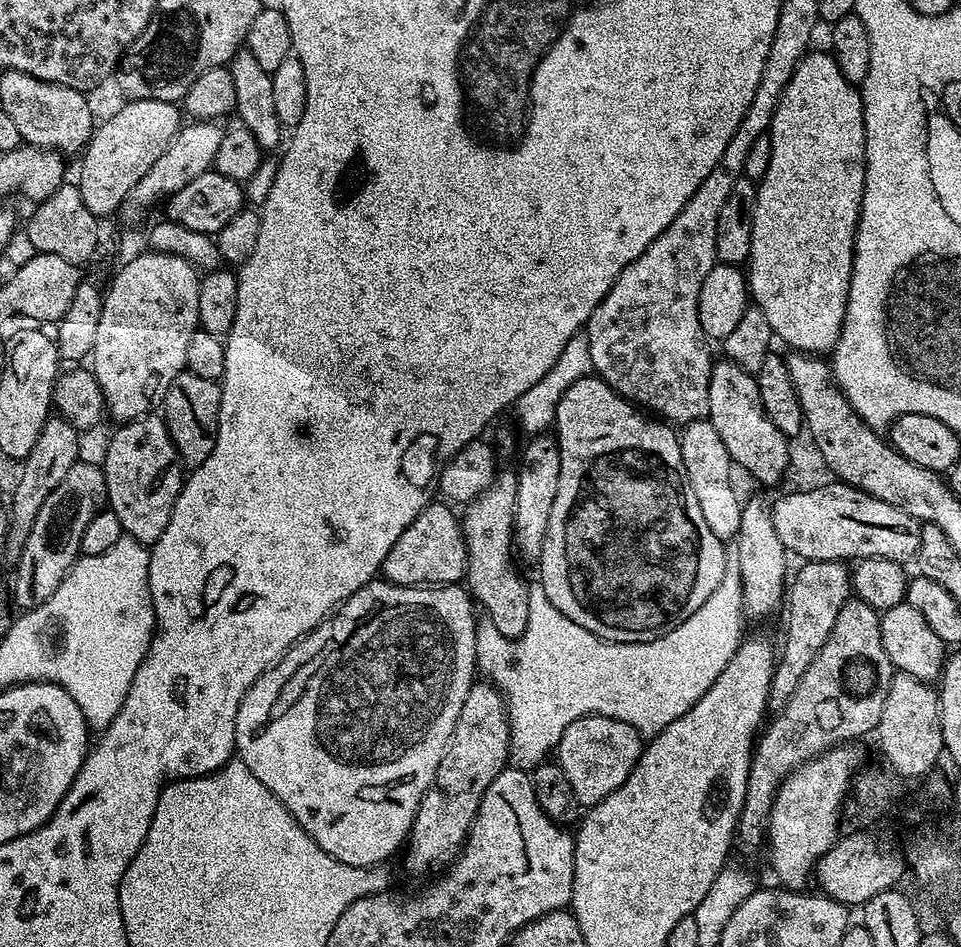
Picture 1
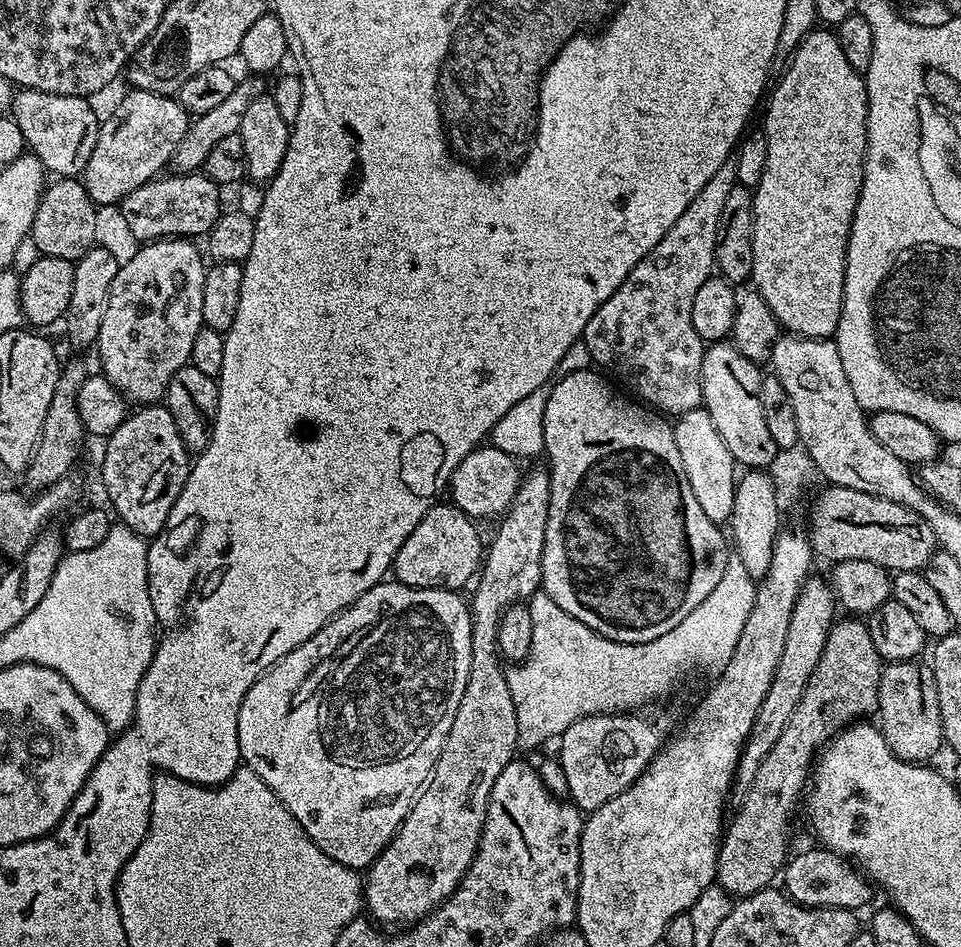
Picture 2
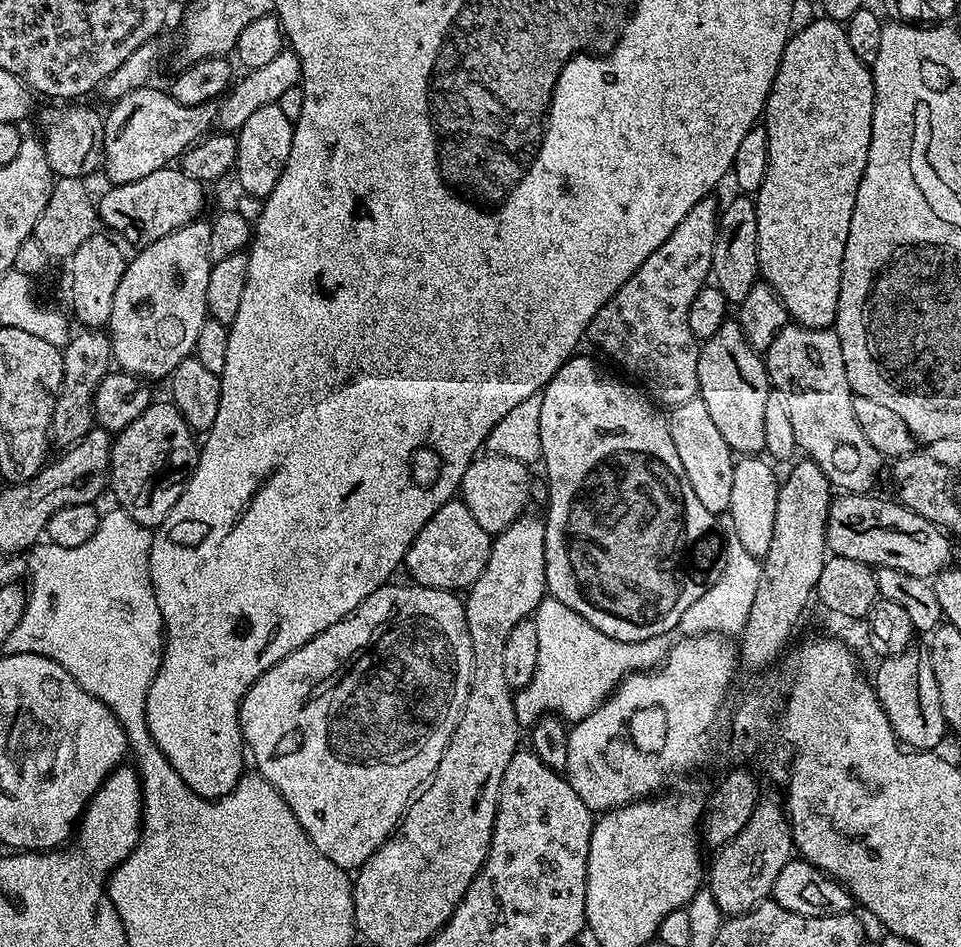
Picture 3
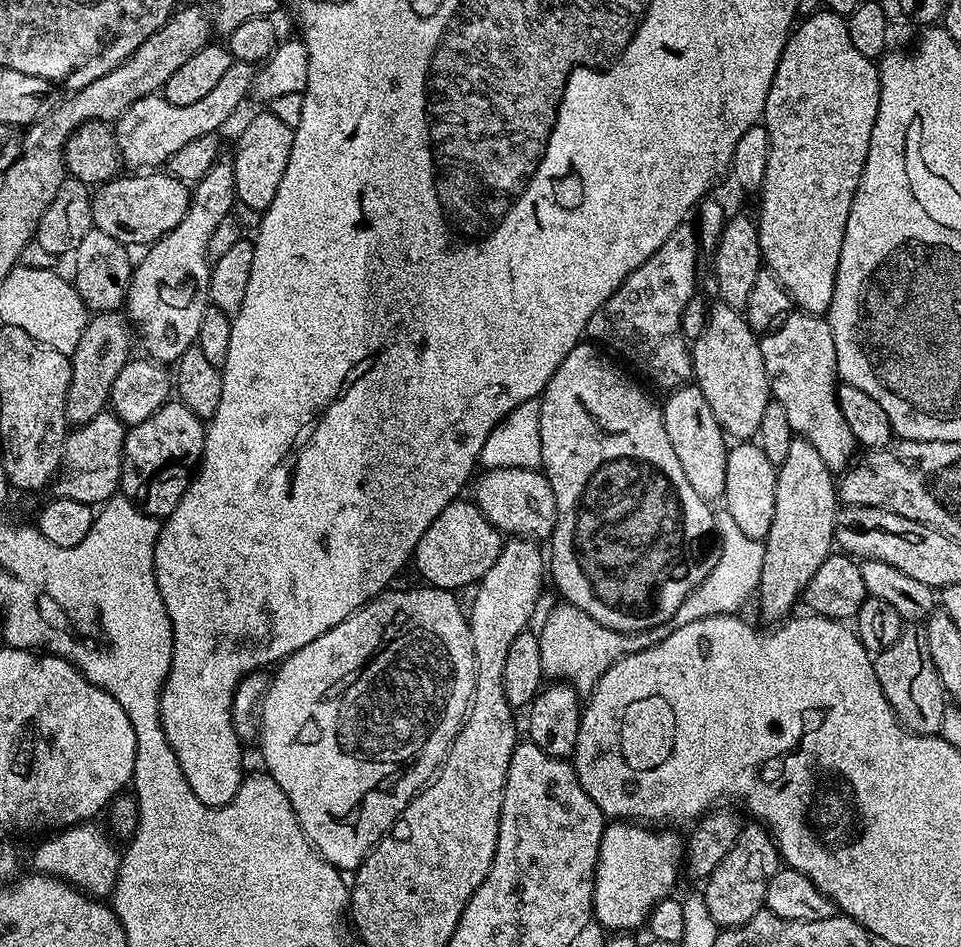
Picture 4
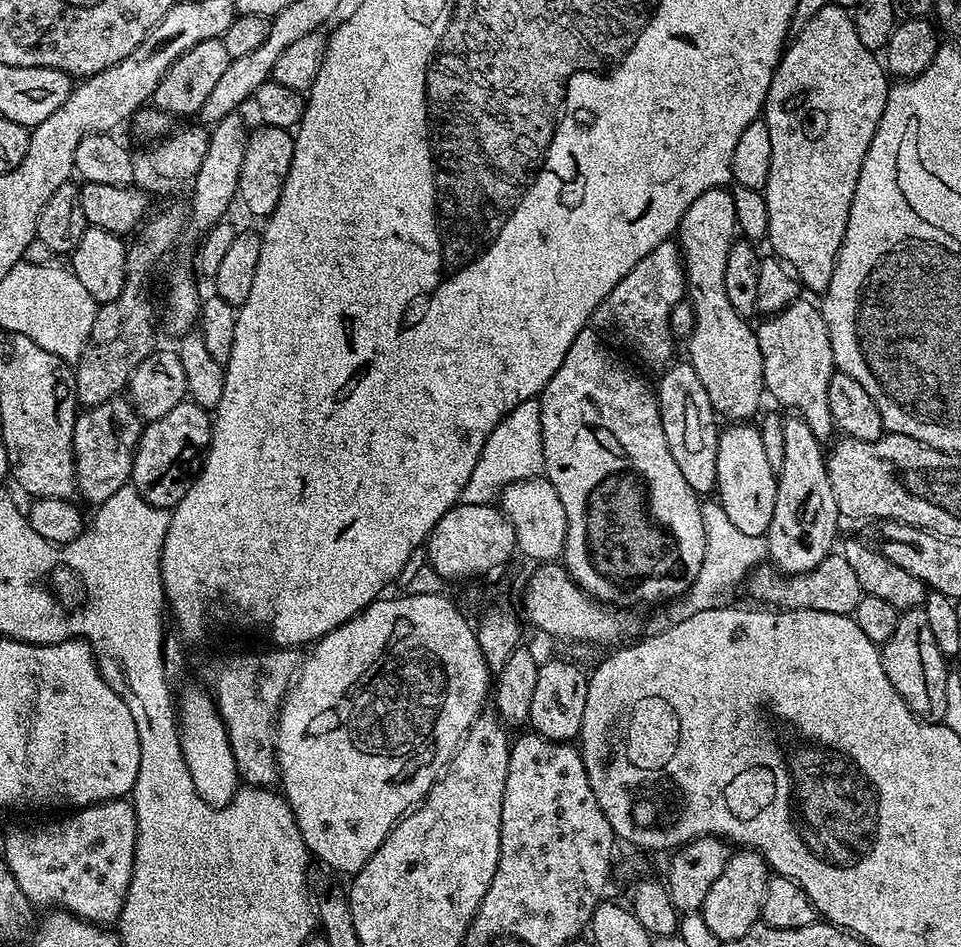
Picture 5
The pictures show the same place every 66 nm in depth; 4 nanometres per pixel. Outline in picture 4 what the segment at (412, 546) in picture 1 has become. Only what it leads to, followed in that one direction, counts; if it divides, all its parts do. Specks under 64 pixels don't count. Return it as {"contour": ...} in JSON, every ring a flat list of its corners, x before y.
{"contour":[[457,498,426,526,426,534,418,542,414,553,416,572,425,585,433,588,461,590,469,584,475,586,480,579,494,566,500,553,502,543,501,532,480,513,475,503]]}

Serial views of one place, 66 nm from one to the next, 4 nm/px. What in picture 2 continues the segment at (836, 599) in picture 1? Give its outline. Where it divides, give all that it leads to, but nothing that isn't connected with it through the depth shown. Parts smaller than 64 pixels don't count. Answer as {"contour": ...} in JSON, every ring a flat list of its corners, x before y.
{"contour":[[817,574,809,575,805,580,802,590,798,594,798,602,794,602,794,614,790,614,790,631,786,633,785,649,782,650,781,661,774,672,774,681,770,684,766,698,755,716,754,726,747,736,747,742,743,746,743,752,739,756,738,766,733,776,733,793,743,796,748,792,754,777,758,772,758,766,766,754,770,752,774,743,785,729,786,722,790,720,790,714,798,706,818,662,822,658,822,650,826,646,828,632,832,629,838,616,836,595,832,592,832,585]]}

